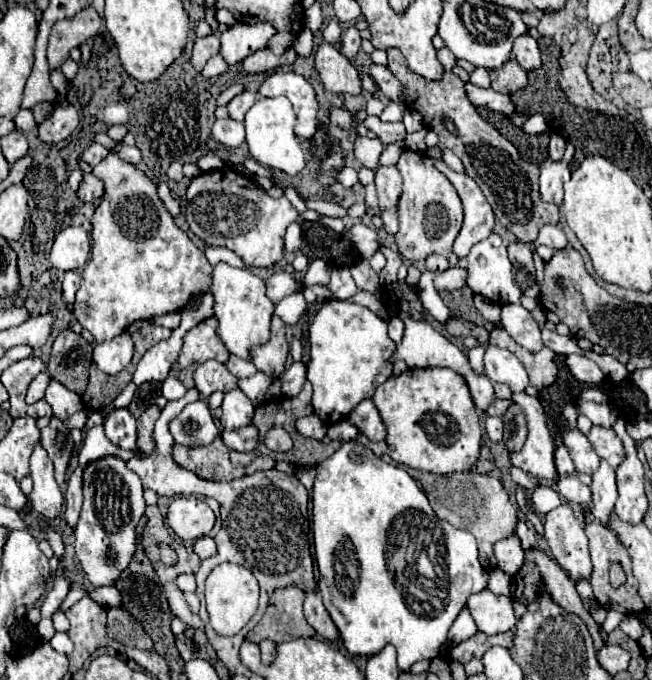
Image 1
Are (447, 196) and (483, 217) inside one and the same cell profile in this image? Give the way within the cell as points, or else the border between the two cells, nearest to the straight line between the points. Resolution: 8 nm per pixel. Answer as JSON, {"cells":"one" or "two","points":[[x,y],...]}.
{"cells":"two","points":[[431,157],[432,164],[450,180],[463,204],[462,229],[452,246],[452,252],[459,258]]}

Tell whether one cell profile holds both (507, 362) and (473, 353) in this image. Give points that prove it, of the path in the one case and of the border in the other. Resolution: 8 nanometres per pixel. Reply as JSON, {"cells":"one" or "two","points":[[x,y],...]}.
{"cells":"two","points":[[483,373],[483,357],[485,354],[485,345]]}

